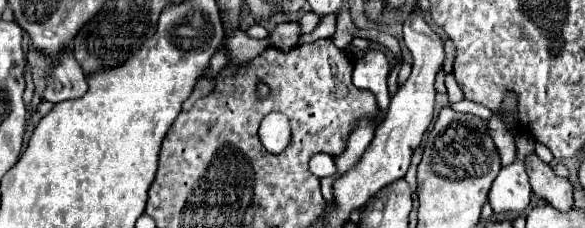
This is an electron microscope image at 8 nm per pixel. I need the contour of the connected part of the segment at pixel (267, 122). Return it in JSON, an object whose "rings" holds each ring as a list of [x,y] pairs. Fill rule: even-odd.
{"rings":[[[268,113],[262,119],[260,125],[260,141],[264,143],[264,147],[272,153],[280,153],[286,145],[288,145],[288,137],[290,137],[290,125],[288,119],[280,113]]]}

